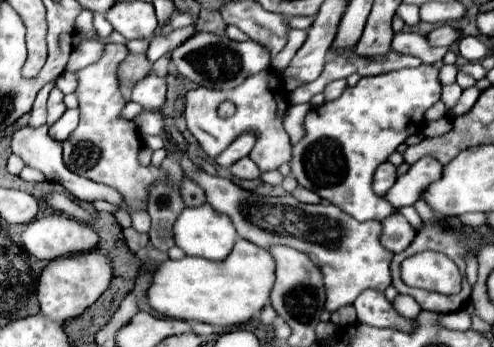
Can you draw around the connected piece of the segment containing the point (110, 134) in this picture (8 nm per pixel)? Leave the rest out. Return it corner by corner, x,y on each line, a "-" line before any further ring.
108,43
102,61
98,61
98,65
88,65
82,69
82,73
78,73
76,95
80,101
78,109
82,117
76,131
64,141
64,163
76,175
118,189
124,197
124,203
132,211
140,211
148,207
148,189
154,183
170,183
170,177
154,165
140,165
138,151
142,141
138,127
134,121
122,117
126,101
118,89
118,65
126,59
126,55
126,45

